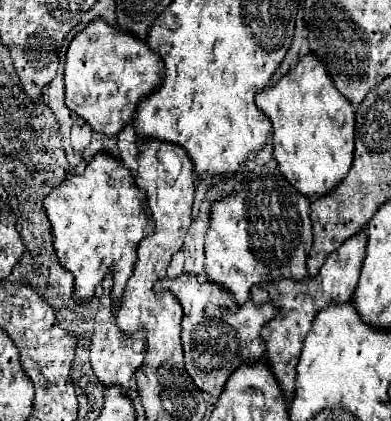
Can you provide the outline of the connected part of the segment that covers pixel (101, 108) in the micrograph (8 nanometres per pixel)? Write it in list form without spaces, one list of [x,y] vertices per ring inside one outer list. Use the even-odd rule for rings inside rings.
[[[97,19],[69,45],[65,63],[65,105],[85,119],[93,131],[113,137],[133,119],[137,105],[149,97],[161,81],[163,65],[147,43]]]

